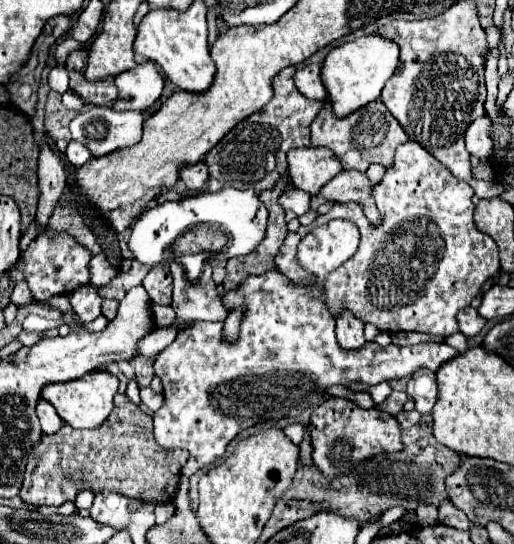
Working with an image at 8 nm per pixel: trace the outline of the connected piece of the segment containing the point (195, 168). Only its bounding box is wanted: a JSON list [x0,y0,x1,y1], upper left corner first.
[179,160,209,190]

